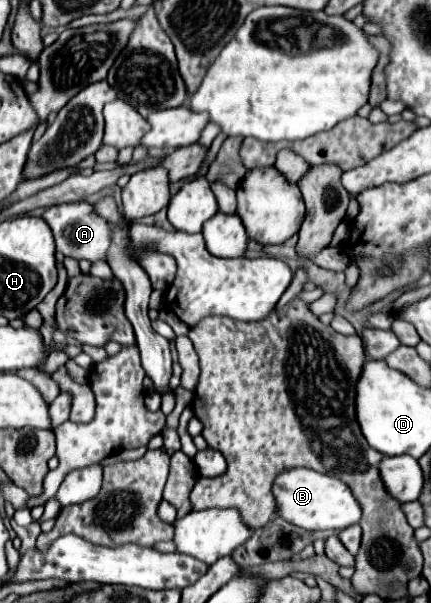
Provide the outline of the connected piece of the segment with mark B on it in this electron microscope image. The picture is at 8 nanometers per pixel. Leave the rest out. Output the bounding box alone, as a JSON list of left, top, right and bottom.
[273,467,361,531]

